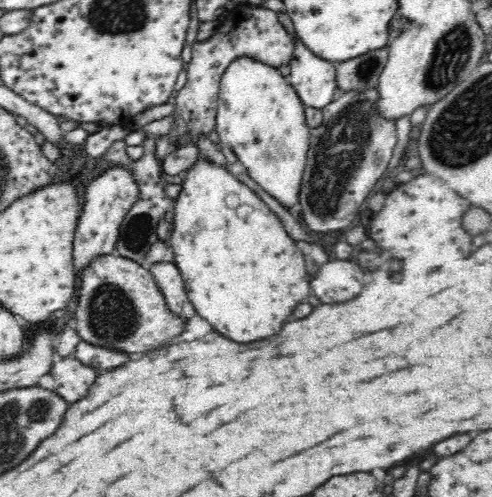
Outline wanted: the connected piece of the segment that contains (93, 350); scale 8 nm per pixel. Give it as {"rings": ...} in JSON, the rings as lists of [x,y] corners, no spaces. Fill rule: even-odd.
{"rings":[[[82,340],[75,346],[72,356],[99,373],[111,371],[130,359],[124,352],[102,348]]]}

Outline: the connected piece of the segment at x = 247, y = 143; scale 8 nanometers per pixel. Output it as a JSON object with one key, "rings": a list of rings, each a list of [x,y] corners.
{"rings":[[[240,56],[228,65],[220,79],[218,116],[215,129],[222,146],[232,148],[237,160],[247,168],[247,174],[262,188],[276,196],[276,200],[290,208],[298,202],[298,194],[307,165],[310,146],[310,127],[306,122],[306,110],[296,89],[287,81],[278,67],[270,66],[251,56]]]}

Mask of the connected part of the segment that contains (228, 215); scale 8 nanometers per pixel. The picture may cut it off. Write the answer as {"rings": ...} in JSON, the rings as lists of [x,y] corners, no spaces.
{"rings":[[[197,156],[195,162],[185,170],[186,174],[180,183],[180,194],[175,198],[174,217],[172,222],[172,232],[166,244],[174,252],[173,262],[179,268],[182,278],[184,279],[184,286],[187,290],[188,298],[194,305],[196,312],[206,318],[213,326],[213,330],[218,330],[220,334],[224,334],[226,338],[234,340],[234,342],[256,342],[256,340],[264,340],[272,334],[276,334],[282,326],[282,322],[288,320],[288,316],[292,314],[292,310],[310,294],[310,282],[308,272],[306,272],[305,258],[302,258],[302,252],[298,249],[294,238],[286,230],[286,227],[282,224],[281,220],[278,220],[276,214],[272,214],[268,210],[268,206],[262,202],[262,199],[254,194],[254,191],[248,187],[245,183],[238,179],[238,176],[226,168],[226,162],[224,164],[218,164],[214,161],[207,159],[203,156]]]}

